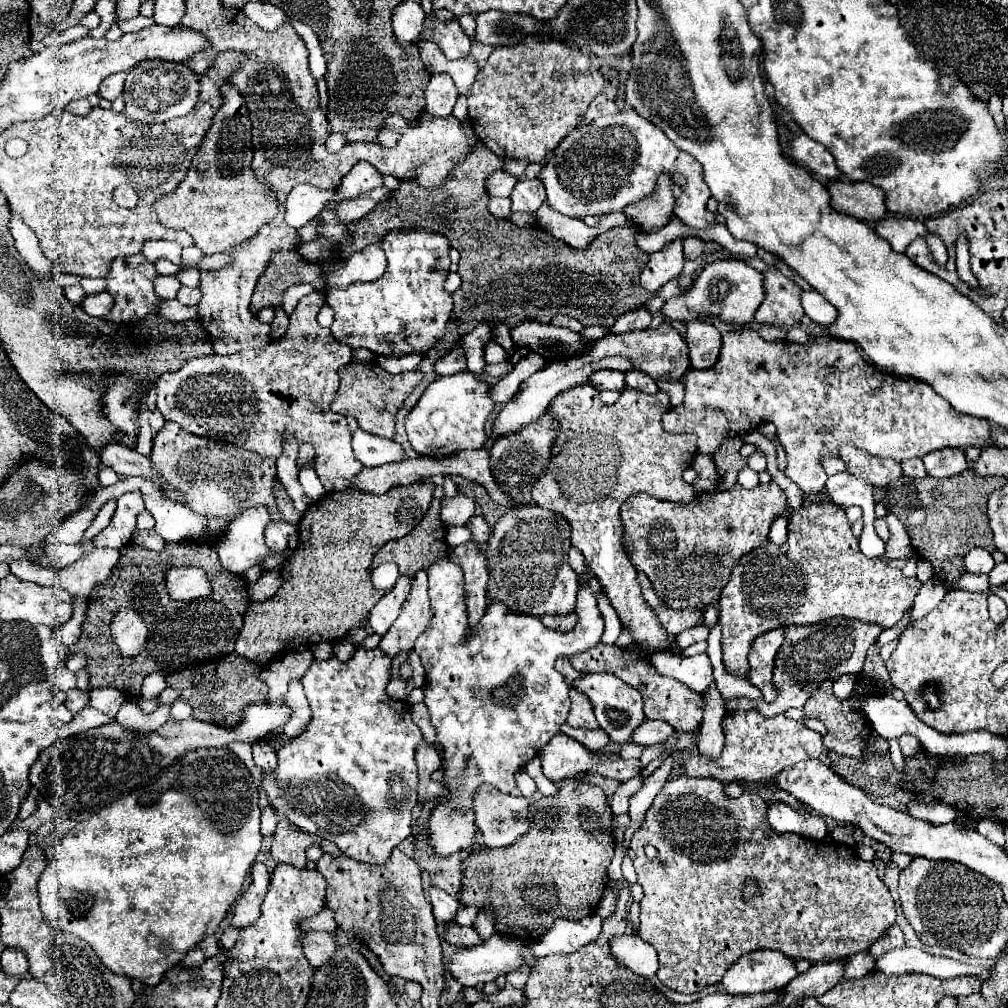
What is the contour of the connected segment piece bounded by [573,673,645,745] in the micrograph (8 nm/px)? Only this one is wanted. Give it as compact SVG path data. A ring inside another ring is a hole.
M587 673L579 681L575 681L573 687L579 689L579 691L583 691L583 693L587 693L587 697L593 703L599 727L617 745L629 743L635 727L639 727L639 723L645 721L645 715L643 715L643 697L639 695L639 691L633 689L631 685L623 683L621 679L617 679L611 673Z

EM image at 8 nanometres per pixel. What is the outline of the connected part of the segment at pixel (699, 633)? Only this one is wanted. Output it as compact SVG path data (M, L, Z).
M691 627L689 631L683 631L683 633L679 633L677 637L689 637L689 645L693 645L693 643L697 643L697 641L707 639L707 635L709 635L709 629L707 629L707 627Z

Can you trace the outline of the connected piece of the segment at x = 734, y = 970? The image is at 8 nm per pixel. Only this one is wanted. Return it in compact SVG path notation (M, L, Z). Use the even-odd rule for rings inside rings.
M753 951L737 959L723 975L723 987L731 995L751 995L781 989L797 975L795 963L781 951Z

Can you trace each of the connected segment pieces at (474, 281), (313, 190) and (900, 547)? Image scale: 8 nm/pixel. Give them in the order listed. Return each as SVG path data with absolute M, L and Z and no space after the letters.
M479 143L437 189L401 181L389 199L351 227L355 243L349 251L365 249L371 245L371 237L381 239L393 229L419 227L443 233L461 253L459 275L463 283L453 293L453 323L459 327L459 335L471 333L481 323L487 323L491 331L501 323L513 329L523 323L523 313L529 313L527 319L531 319L531 311L541 323L551 315L563 313L581 321L583 327L611 327L619 315L635 311L653 297L639 283L647 257L623 255L609 245L611 241L595 239L585 251L573 251L537 225L515 227L509 219L497 219L483 209L485 200L489 200L485 179L501 167L503 159Z
M297 185L285 201L285 217L293 227L301 227L305 221L295 217L317 217L319 211L331 201L335 191L323 191L313 185Z
M887 513L887 523L889 523L889 541L885 543L885 555L889 559L903 559L903 557L909 557L909 553L913 553L913 547L909 543L909 535L907 535L907 529L905 525L891 513Z

